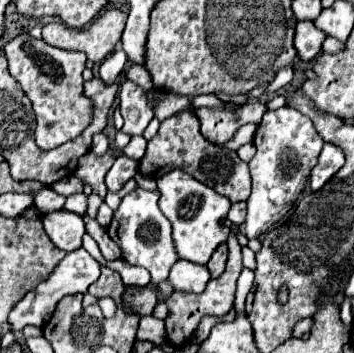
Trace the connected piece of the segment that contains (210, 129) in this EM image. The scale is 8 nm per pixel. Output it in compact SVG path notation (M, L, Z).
M247 102L237 110L213 110L213 108L199 108L197 116L201 120L201 134L211 140L213 144L225 144L229 142L235 132L255 122L259 124L267 106L263 102Z

